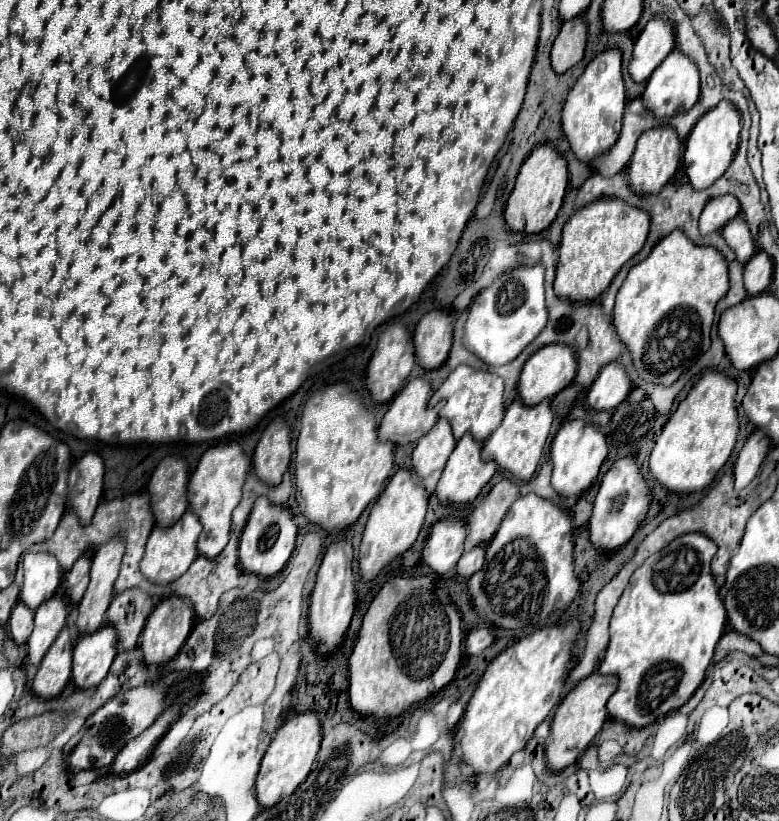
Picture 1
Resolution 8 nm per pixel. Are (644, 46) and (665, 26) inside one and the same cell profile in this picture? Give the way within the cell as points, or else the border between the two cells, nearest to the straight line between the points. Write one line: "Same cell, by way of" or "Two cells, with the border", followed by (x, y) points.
Same cell, by way of (652, 36)

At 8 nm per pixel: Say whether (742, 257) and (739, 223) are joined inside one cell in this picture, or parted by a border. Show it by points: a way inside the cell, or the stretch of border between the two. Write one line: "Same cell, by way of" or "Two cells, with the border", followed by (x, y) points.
Same cell, by way of (748, 240)

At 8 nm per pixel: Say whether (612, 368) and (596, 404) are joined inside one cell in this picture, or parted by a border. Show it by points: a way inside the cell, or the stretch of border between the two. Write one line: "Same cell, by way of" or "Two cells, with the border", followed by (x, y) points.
Same cell, by way of (600, 404)

